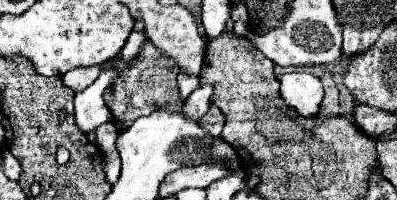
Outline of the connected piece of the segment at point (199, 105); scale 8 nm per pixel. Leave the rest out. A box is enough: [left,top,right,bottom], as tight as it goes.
[181,85,213,121]

